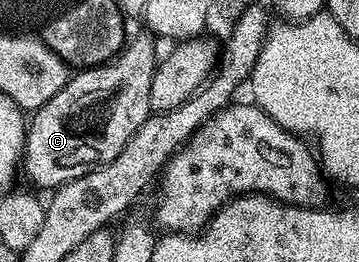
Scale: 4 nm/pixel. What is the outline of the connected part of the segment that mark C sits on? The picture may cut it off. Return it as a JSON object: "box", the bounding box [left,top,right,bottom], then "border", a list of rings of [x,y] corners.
{"box":[23,36,159,191],"border":[[[152,36],[137,37],[128,42],[114,59],[104,65],[82,68],[74,72],[61,90],[45,105],[38,107],[32,114],[25,135],[23,154],[23,173],[30,177],[41,189],[52,191],[66,185],[79,175],[98,169],[100,165],[111,163],[123,147],[143,127],[150,115],[151,79],[159,64],[158,42]]]}

